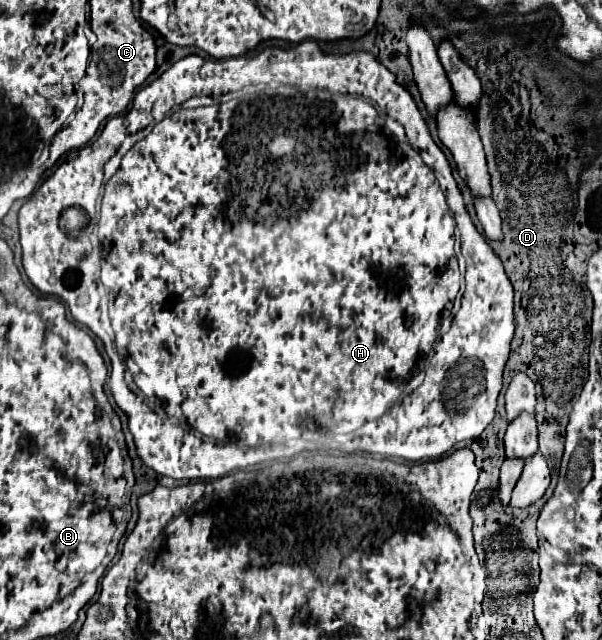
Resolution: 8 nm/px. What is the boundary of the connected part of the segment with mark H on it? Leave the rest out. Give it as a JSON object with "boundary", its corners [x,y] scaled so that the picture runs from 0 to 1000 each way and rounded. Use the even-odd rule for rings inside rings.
{"boundary":[[[503,64],[500,70],[487,70],[480,77],[463,77],[463,73],[440,77],[420,89],[334,92],[331,86],[314,86],[314,89],[287,98],[264,123],[257,123],[249,133],[229,142],[221,155],[221,166],[213,175],[181,186],[161,220],[151,220],[148,227],[118,236],[118,242],[108,245],[108,252],[98,258],[98,264],[81,280],[75,280],[68,286],[68,292],[61,292],[55,298],[55,305],[42,314],[42,320],[32,330],[38,420],[48,433],[48,439],[65,455],[98,464],[111,477],[121,498],[135,508],[145,508],[178,544],[178,555],[184,558],[181,605],[184,605],[184,614],[188,614],[198,639],[208,642],[214,652],[214,670],[224,683],[228,708],[238,717],[238,723],[248,727],[251,733],[257,733],[264,742],[287,745],[287,748],[327,748],[327,745],[331,748],[364,748],[364,745],[384,739],[387,733],[404,733],[410,727],[480,714],[480,705],[457,702],[457,708],[453,708],[453,698],[477,695],[477,689],[483,683],[500,686],[503,673],[507,670],[513,673],[517,661],[543,670],[550,680],[590,677],[590,683],[583,683],[576,689],[576,695],[533,692],[533,689],[510,692],[507,689],[510,702],[523,702],[523,698],[566,702],[576,708],[610,705],[616,711],[673,717],[673,720],[723,717],[723,714],[739,711],[756,692],[792,686],[802,677],[802,670],[819,658],[826,620],[836,605],[836,577],[839,577],[839,567],[846,558],[846,539],[849,539],[852,517],[855,517],[852,448],[839,430],[832,408],[826,405],[826,398],[819,395],[819,389],[812,386],[806,370],[789,358],[789,352],[772,327],[769,305],[749,273],[749,261],[746,261],[736,236],[716,217],[713,202],[709,202],[686,152],[679,148],[679,142],[673,136],[666,136],[656,127],[656,117],[646,108],[640,108],[610,80],[553,86],[553,83],[530,80],[523,64]],[[596,148],[633,164],[636,173],[650,186],[663,189],[673,198],[679,227],[689,236],[676,233],[676,230],[673,233],[656,230],[656,227],[646,230],[636,214],[640,189],[623,173],[623,167],[616,161],[610,161],[606,155],[596,155]],[[349,153],[362,155],[364,161],[339,164],[346,163]],[[254,191],[257,195],[254,195],[251,208],[238,220],[224,223],[224,230],[204,245],[198,267],[174,289],[174,308],[168,317],[168,342],[164,342],[164,370],[171,373],[171,389],[168,389],[169,445],[164,442],[164,417],[161,417],[161,411],[154,411],[154,402],[151,402],[151,377],[148,377],[145,358],[138,358],[138,355],[131,355],[125,361],[105,358],[101,339],[111,327],[131,323],[141,330],[145,342],[154,345],[151,341],[158,339],[164,311],[169,308],[171,263],[199,230],[201,198],[209,198],[216,208],[226,208]],[[746,327],[756,336],[756,342],[749,339]],[[756,348],[766,361],[766,398],[776,408],[772,458],[766,467],[766,483],[752,495],[746,517],[733,527],[719,558],[713,561],[713,555],[719,548],[719,533],[726,533],[726,527],[729,527],[729,511],[746,495],[749,480],[752,480],[752,467],[756,467],[762,445],[766,445],[759,402],[752,392]],[[241,398],[251,398],[251,442],[241,442]],[[271,533],[291,533],[291,542],[277,542],[277,536],[271,542]],[[201,566],[218,577],[223,589],[221,597],[208,595]],[[703,577],[706,577],[703,598],[683,617],[673,617],[669,623],[663,623],[663,617],[669,617],[669,611],[673,611],[673,602],[683,592],[689,592]],[[743,608],[766,611],[762,620],[769,620],[769,608],[772,608],[772,630],[766,630],[766,623],[759,630],[759,620],[752,614],[743,614]]]}

